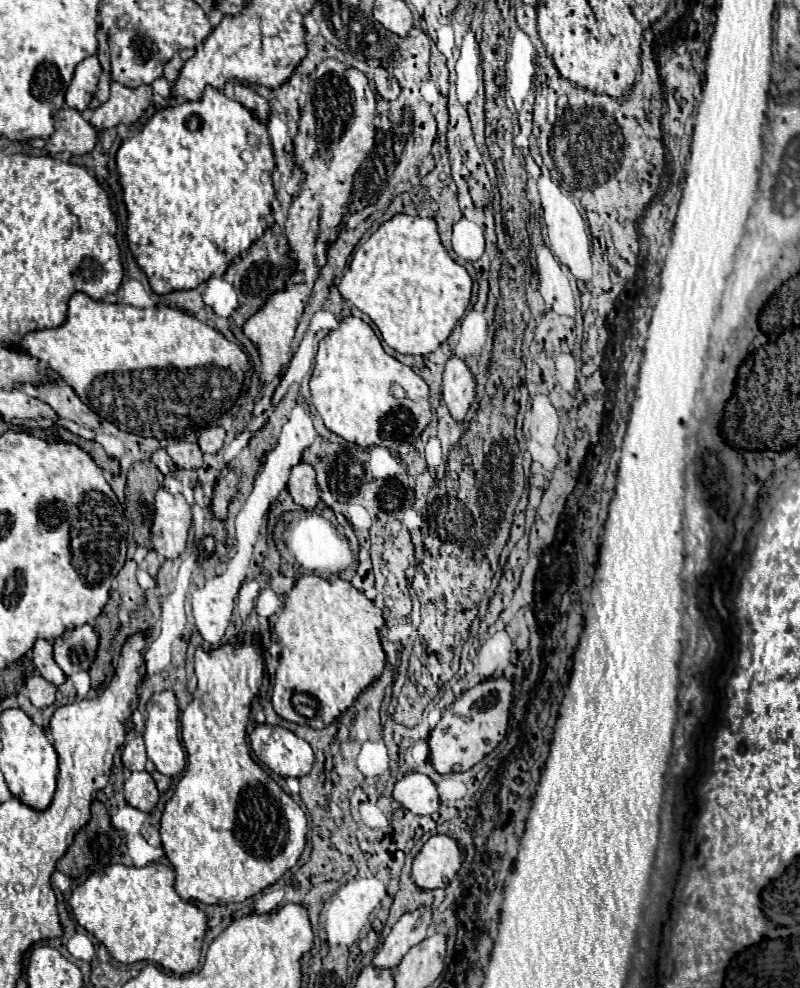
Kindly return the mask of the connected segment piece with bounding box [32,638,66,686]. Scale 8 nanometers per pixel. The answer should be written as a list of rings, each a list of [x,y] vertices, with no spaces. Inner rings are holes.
[[[38,638],[34,648],[32,648],[32,660],[36,664],[36,670],[48,680],[52,682],[54,686],[62,684],[64,682],[64,672],[58,668],[58,664],[54,662],[52,658],[52,642],[44,640],[44,638]]]

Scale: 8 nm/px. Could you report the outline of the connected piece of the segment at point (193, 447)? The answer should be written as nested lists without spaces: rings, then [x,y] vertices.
[[[170,442],[166,452],[176,462],[178,468],[200,468],[202,466],[202,450],[196,442]]]

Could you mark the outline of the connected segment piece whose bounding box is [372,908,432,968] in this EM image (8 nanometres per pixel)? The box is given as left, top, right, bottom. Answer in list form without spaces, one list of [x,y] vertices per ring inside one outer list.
[[[418,908],[416,912],[404,914],[384,940],[382,948],[376,952],[372,966],[376,968],[396,968],[404,954],[422,942],[428,934],[428,924],[430,924],[430,910],[428,908]]]

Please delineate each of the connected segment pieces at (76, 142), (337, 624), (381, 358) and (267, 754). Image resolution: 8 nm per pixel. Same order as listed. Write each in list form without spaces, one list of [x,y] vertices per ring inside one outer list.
[[[62,108],[58,112],[58,124],[52,138],[46,140],[44,150],[48,154],[70,152],[70,154],[86,154],[96,144],[96,130],[90,122],[82,118],[78,110]]]
[[[300,576],[286,592],[284,610],[274,626],[282,646],[272,694],[276,714],[288,722],[324,728],[350,708],[356,696],[382,674],[386,662],[378,638],[382,622],[382,610],[350,582]]]
[[[354,316],[344,318],[336,330],[320,340],[314,372],[310,378],[310,392],[314,408],[322,416],[328,430],[342,436],[346,442],[354,442],[364,448],[384,446],[392,454],[396,452],[396,446],[404,442],[414,442],[432,418],[426,382],[412,368],[386,354],[374,330],[364,320]]]
[[[262,724],[250,734],[250,746],[262,766],[278,776],[306,776],[314,764],[314,752],[308,742],[282,726]]]

